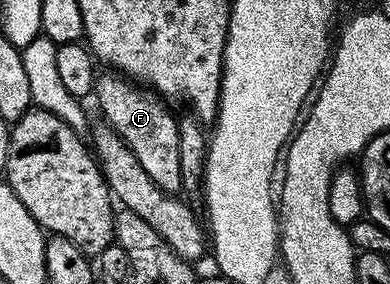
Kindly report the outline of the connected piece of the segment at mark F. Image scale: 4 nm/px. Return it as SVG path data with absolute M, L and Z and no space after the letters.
M101 75L97 79L94 89L94 100L100 103L100 108L104 111L105 118L109 120L105 121L114 126L114 131L120 135L124 145L132 151L134 158L138 158L138 162L142 162L142 170L146 170L146 174L150 174L150 178L163 192L169 194L179 193L182 188L182 181L180 178L180 125L177 117L172 117L171 110L167 108L169 105L147 87L140 87L123 75L111 75Z

